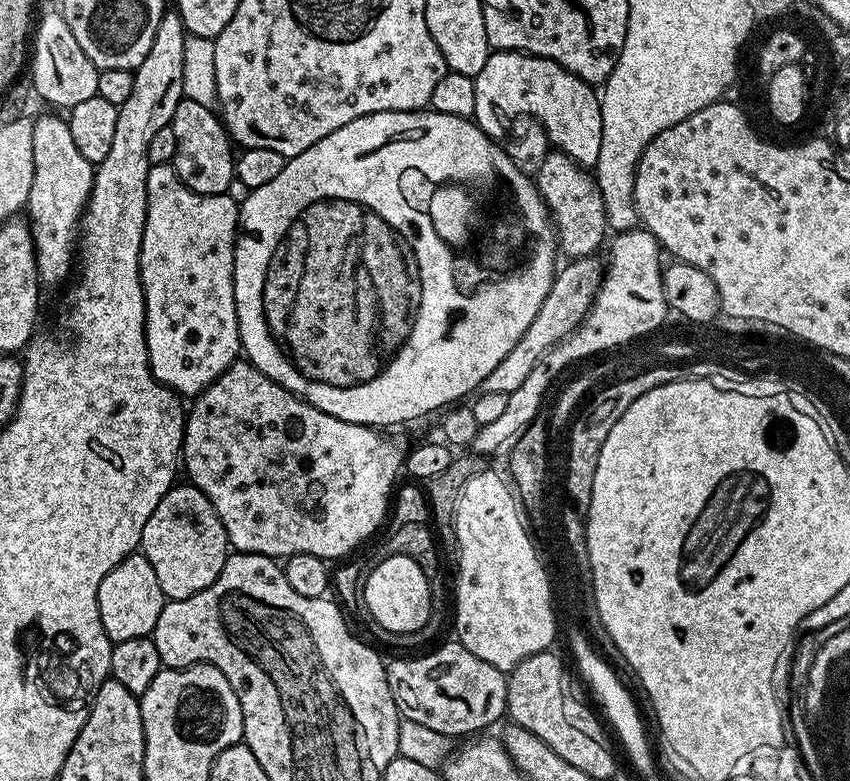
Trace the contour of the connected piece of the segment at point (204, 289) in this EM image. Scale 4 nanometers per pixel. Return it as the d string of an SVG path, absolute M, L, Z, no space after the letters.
M153 164L148 169L146 226L140 247L148 361L156 381L184 398L203 392L229 365L236 363L242 352L232 277L240 210L237 201L230 197L228 194L203 196L190 190L180 181L171 164Z

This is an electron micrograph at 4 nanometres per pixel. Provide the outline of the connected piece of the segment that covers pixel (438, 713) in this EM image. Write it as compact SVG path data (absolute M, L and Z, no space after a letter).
M458 642L444 644L437 652L429 656L420 656L417 660L388 660L388 685L390 694L396 703L396 709L405 720L419 722L429 730L438 730L438 734L449 738L456 736L471 737L480 734L483 728L505 719L508 710L508 678L500 669L490 666L490 662L482 662L470 650L466 650Z

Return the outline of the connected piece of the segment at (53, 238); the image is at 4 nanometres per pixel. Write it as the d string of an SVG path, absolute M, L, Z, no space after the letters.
M63 115L60 116L40 116L32 120L32 137L34 138L34 182L30 186L30 194L28 195L28 203L26 205L27 223L32 229L32 245L36 248L36 269L40 275L41 285L60 284L68 276L72 264L74 268L74 253L78 248L78 229L80 227L80 217L84 215L84 207L88 205L88 196L92 192L92 178L94 175L94 166L86 158L82 158L82 154L78 151L78 146L74 146L74 138L70 138L70 126L67 119Z

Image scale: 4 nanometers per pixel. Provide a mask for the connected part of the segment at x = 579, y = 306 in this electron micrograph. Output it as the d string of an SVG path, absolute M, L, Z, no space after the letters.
M594 254L575 257L557 271L551 288L539 307L538 314L527 327L526 333L515 344L514 350L510 350L510 354L506 354L506 358L502 358L502 362L498 362L498 366L494 366L490 374L486 374L486 378L480 384L480 392L509 396L514 390L518 390L518 386L526 382L530 370L534 370L536 363L548 353L548 350L560 343L582 321L591 308L591 301L603 280L604 264L597 258Z

